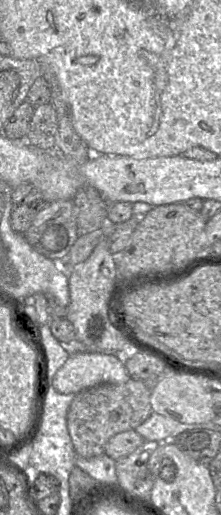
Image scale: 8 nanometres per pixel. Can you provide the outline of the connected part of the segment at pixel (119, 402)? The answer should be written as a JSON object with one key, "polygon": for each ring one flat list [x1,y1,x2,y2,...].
{"polygon":[[137,379,122,384,100,384,76,394,67,414,68,431,76,455,83,458,101,455,114,435,135,430,144,423,153,412,150,394,144,381]]}

